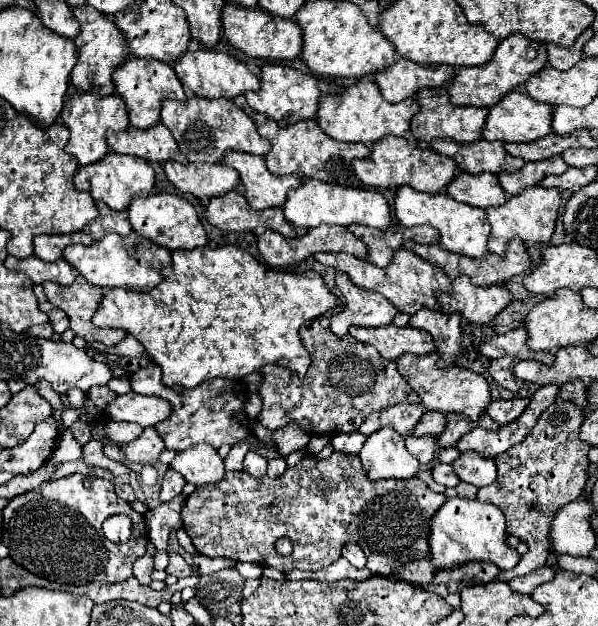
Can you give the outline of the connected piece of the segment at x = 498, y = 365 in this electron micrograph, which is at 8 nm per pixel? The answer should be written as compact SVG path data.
M503 356L499 360L491 360L491 366L489 366L489 372L493 376L493 380L497 384L501 384L503 388L511 390L511 392L519 392L521 386L513 374L513 366L515 366L515 358L511 356Z

